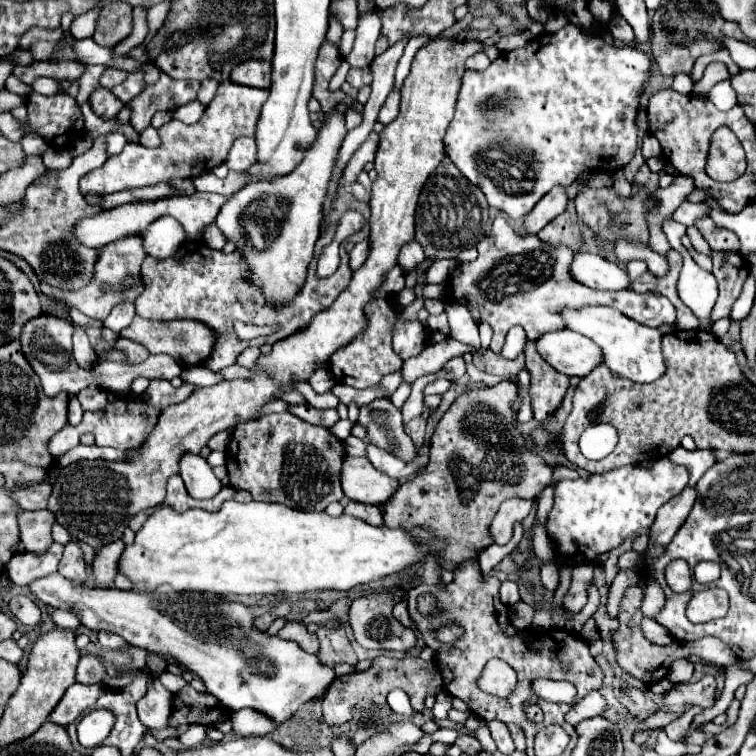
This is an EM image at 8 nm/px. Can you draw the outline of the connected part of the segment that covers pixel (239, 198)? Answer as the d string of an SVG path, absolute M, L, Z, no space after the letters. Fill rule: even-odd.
M328 113L328 123L324 129L318 131L316 145L308 151L308 155L302 159L302 163L288 175L276 177L272 181L252 181L240 191L236 191L220 209L216 217L218 229L224 233L228 241L236 243L236 251L242 253L248 277L246 281L260 289L264 299L272 303L274 307L280 307L296 297L300 293L306 275L308 265L314 257L314 245L320 237L320 209L324 201L324 185L328 185L328 177L332 175L332 161L336 159L336 149L340 147L340 137L344 137L344 115L342 113Z

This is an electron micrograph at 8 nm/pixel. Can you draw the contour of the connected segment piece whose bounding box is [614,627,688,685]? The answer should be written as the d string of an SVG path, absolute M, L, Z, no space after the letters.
M620 627L614 633L614 645L618 663L644 685L662 679L674 659L688 657L686 643L674 641L666 647L654 645L644 637L640 627Z

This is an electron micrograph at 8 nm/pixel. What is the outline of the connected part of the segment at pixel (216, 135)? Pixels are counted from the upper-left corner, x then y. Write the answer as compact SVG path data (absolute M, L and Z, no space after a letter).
M224 81L218 87L216 97L206 107L206 113L196 125L186 125L178 119L168 121L158 129L160 145L158 147L144 147L140 143L126 143L118 155L106 159L100 169L94 169L80 177L80 193L82 195L102 195L102 191L124 191L136 187L148 187L160 181L172 179L186 179L190 175L198 177L208 173L208 165L218 167L230 153L232 143L238 137L254 137L256 123L260 119L262 105L268 101L268 89L244 87L232 81Z

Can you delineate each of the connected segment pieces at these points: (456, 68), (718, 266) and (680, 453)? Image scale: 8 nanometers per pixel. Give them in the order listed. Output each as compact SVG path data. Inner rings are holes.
M444 35L432 37L418 49L410 75L400 91L400 113L380 133L376 153L378 179L372 183L370 201L370 253L366 263L354 271L350 285L338 295L332 307L316 313L306 327L274 343L270 355L260 355L254 369L250 369L248 379L232 379L220 381L212 387L200 387L186 401L166 407L136 459L122 463L78 461L60 471L56 483L52 485L48 507L72 537L88 543L90 547L106 545L122 537L126 515L132 517L138 511L164 501L166 481L172 473L178 473L178 459L182 453L200 453L214 433L254 419L254 415L258 415L270 401L276 401L286 387L294 389L296 381L308 381L312 373L320 365L328 363L338 349L368 329L364 307L374 299L374 291L384 283L388 271L398 265L398 251L402 245L414 241L414 213L420 189L444 157L442 139L454 117L456 97L466 71L464 63L470 55L480 51L485 51L491 61L500 54L496 46L486 46L474 39L458 41L456 37ZM102 465L110 471L102 471Z
M714 251L714 277L720 285L720 295L712 311L712 319L722 319L730 315L732 303L738 299L742 291L742 283L748 277L748 263L738 253L726 253L726 251Z
M680 445L676 451L670 451L670 453L668 453L668 459L670 459L674 465L684 465L684 467L688 469L688 473L690 473L688 487L696 485L698 479L704 475L704 471L710 469L710 467L716 463L712 451L708 451L708 449L704 449L704 451L700 451L700 449L688 451L688 449L684 449L682 445Z

